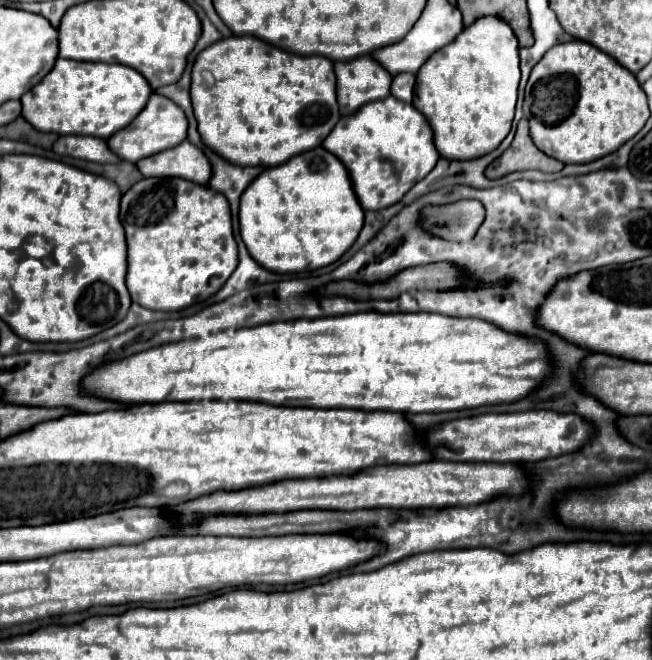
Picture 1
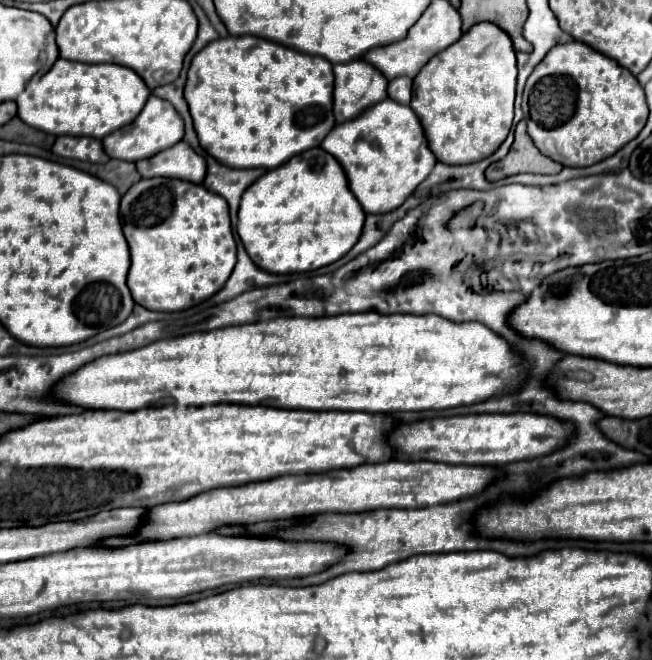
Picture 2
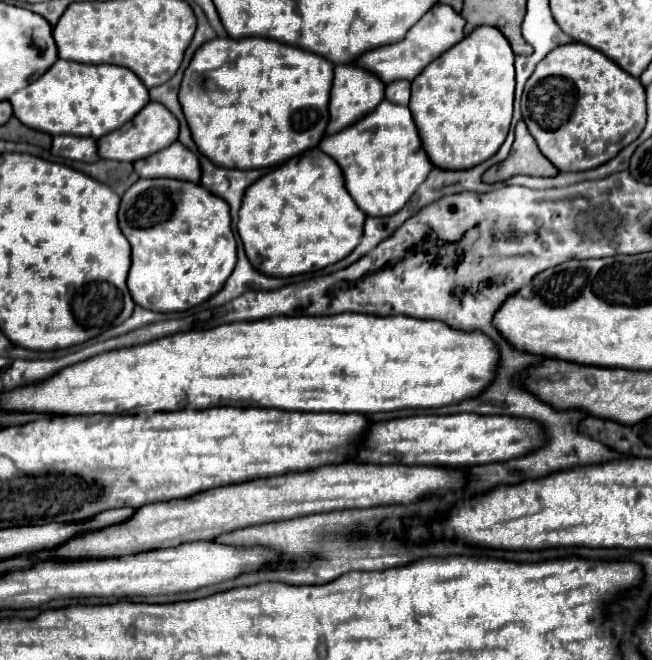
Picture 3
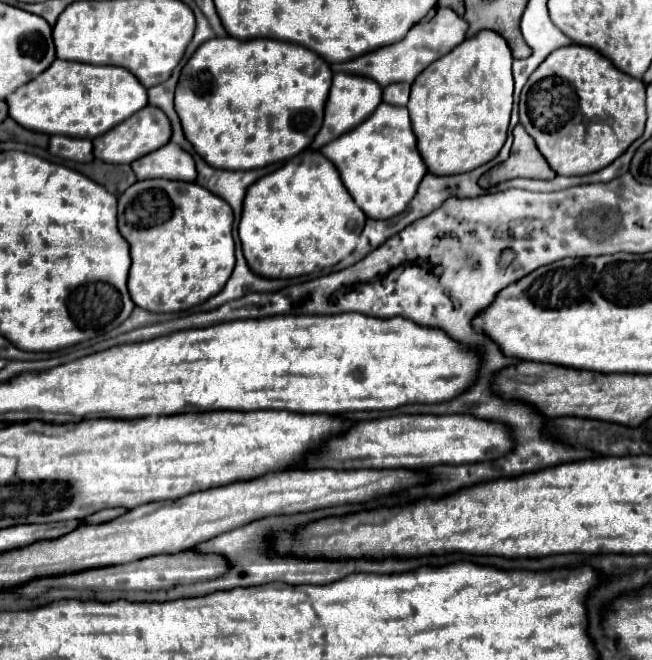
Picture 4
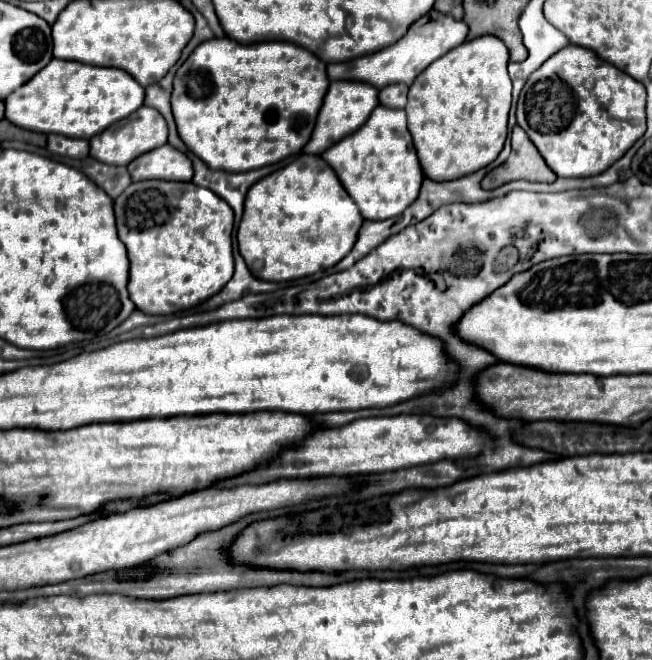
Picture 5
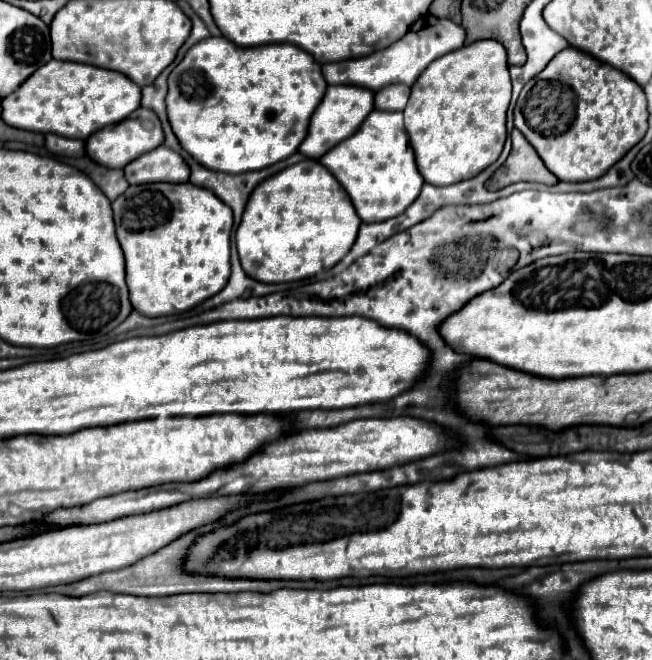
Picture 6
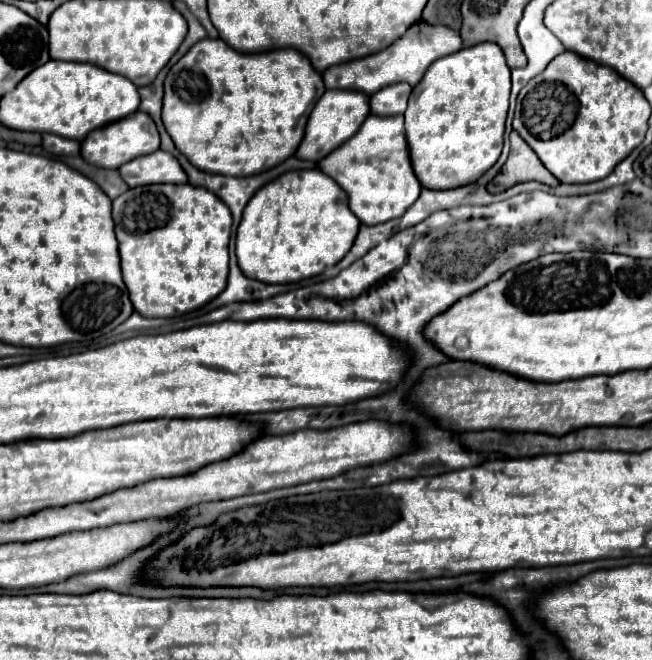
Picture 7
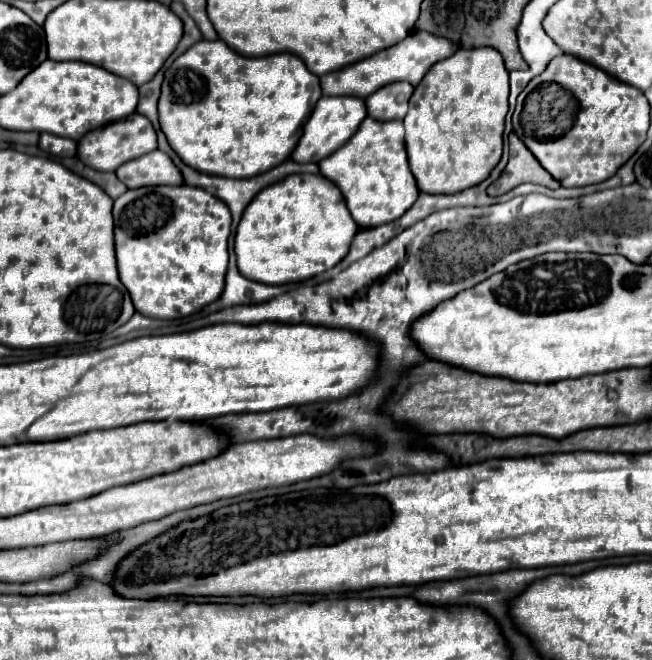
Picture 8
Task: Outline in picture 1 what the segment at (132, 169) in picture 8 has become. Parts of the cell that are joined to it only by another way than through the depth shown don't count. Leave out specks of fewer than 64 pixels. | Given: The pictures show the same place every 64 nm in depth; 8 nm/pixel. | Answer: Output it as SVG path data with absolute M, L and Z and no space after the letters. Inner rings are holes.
M184 140L168 152L158 152L136 164L142 176L184 176L196 184L206 184L212 176L208 158L194 146Z

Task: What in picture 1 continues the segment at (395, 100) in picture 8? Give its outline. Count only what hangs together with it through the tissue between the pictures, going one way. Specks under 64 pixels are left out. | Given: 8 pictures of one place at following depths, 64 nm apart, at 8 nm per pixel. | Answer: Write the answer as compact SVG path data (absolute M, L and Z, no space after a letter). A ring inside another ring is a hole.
M400 74L400 76L394 76L390 94L396 96L398 100L412 102L412 96L414 96L414 80L416 80L414 74Z

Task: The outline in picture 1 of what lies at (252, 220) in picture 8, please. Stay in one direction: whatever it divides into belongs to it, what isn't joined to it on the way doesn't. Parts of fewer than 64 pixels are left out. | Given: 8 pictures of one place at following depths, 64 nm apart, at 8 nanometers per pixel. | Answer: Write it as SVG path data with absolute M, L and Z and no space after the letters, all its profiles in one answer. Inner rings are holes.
M322 146L302 152L282 166L264 170L240 198L240 236L250 256L264 264L270 272L294 274L302 270L316 270L336 262L358 238L364 224L364 210L356 200L348 172L336 156L326 152Z

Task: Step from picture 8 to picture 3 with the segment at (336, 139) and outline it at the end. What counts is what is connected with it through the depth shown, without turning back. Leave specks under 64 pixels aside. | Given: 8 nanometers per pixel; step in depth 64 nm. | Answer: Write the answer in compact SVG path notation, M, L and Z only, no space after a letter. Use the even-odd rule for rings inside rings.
M336 66L334 68L334 84L330 92L330 120L328 120L328 132L324 136L334 136L340 132L340 128L346 128L348 124L354 124L360 120L360 116L366 116L384 100L384 84L380 78L372 76L372 72L366 72L356 66Z

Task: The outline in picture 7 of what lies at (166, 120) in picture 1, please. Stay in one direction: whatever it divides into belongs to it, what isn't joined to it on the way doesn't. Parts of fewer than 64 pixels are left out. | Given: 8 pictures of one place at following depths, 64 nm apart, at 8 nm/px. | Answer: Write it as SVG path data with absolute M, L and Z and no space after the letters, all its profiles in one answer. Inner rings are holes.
M134 112L132 116L126 116L124 120L118 120L116 124L108 124L104 128L98 128L96 132L90 132L82 140L80 154L88 164L94 164L98 168L120 168L122 164L144 156L148 152L154 152L160 148L160 136L156 130L156 124L146 112Z

